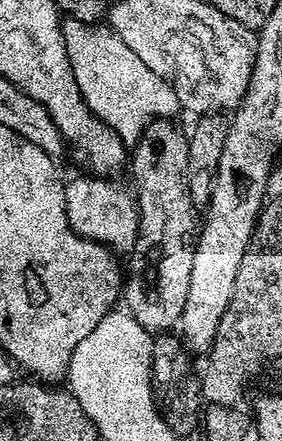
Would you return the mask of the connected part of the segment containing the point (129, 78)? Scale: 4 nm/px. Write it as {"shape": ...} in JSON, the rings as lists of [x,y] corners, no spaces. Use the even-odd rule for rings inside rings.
{"shape":[[[78,19],[64,20],[62,27],[67,58],[83,101],[94,117],[99,117],[123,140],[124,146],[134,146],[143,128],[152,121],[171,119],[175,112],[180,112],[177,95],[169,82],[154,74],[110,28]]]}

